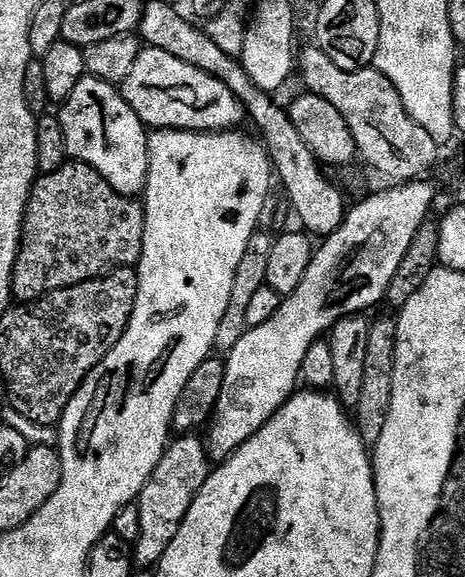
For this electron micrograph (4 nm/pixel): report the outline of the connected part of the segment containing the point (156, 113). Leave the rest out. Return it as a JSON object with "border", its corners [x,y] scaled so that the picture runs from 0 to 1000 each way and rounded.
{"border":[[[303,81],[288,116],[271,128],[262,158],[280,191],[288,191],[301,210],[327,225],[381,222],[402,229],[486,229],[514,224],[523,217],[516,213],[529,208],[525,182],[495,163],[486,147],[426,121],[426,114],[409,114],[409,107],[391,107],[391,101],[357,94],[357,87]]]}

